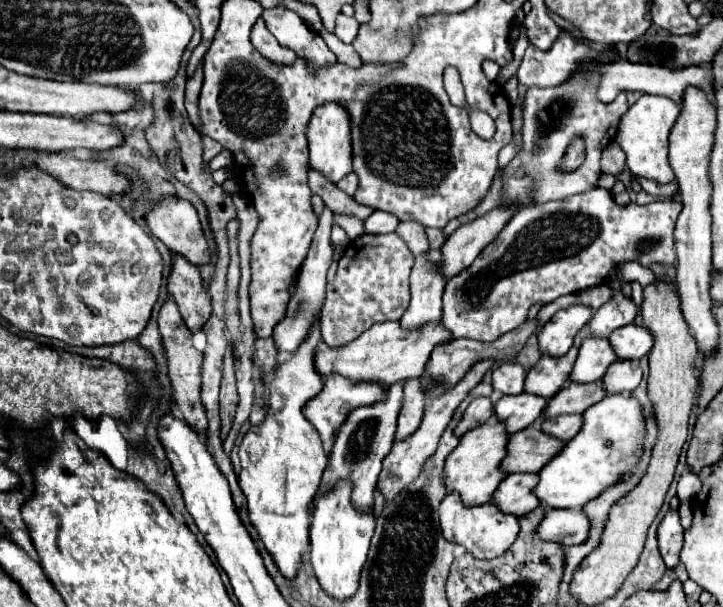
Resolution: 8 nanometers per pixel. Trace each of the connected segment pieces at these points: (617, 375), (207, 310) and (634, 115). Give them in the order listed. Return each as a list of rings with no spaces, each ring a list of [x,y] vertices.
[[[616,361],[604,375],[606,393],[632,393],[642,381],[642,369],[638,361]]]
[[[174,255],[174,265],[168,277],[168,293],[174,297],[186,327],[192,333],[200,331],[212,313],[210,295],[202,283],[200,271],[180,255]]]
[[[642,95],[620,119],[616,143],[626,153],[626,165],[634,177],[652,179],[656,183],[672,183],[674,171],[668,163],[668,135],[680,115],[680,105],[668,97]]]

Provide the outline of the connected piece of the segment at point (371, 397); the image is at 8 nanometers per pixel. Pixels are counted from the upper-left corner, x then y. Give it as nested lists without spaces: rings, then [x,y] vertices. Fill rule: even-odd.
[[[336,373],[328,377],[322,393],[316,395],[312,401],[308,401],[308,405],[304,407],[306,419],[320,433],[320,439],[322,439],[326,455],[330,455],[332,443],[336,439],[336,431],[340,429],[340,425],[348,417],[348,411],[354,411],[356,407],[364,407],[364,405],[372,405],[372,403],[382,403],[384,395],[386,395],[386,389],[388,389],[388,385],[376,383],[376,381],[352,381],[352,379],[346,379],[346,377],[336,375]]]

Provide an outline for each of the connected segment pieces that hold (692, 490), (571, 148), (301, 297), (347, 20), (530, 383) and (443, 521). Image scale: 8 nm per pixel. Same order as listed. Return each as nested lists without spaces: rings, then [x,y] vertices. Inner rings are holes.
[[[686,469],[684,475],[678,481],[678,497],[680,497],[680,501],[690,501],[690,497],[696,497],[700,487],[702,487],[700,477],[696,473],[692,473],[690,469]]]
[[[580,137],[572,139],[572,143],[568,145],[564,159],[562,159],[562,171],[574,171],[574,167],[578,167],[584,161],[584,155],[586,155],[584,141]]]
[[[324,207],[322,215],[318,217],[320,223],[318,223],[318,229],[314,233],[314,239],[312,239],[312,245],[310,245],[310,251],[306,255],[306,261],[300,269],[300,275],[298,275],[298,289],[294,293],[294,297],[290,299],[288,303],[288,313],[286,317],[276,325],[274,329],[274,341],[276,341],[276,347],[278,351],[284,351],[284,353],[294,353],[300,343],[304,341],[304,337],[308,335],[310,327],[312,327],[312,321],[316,319],[316,315],[320,313],[320,307],[324,303],[324,297],[326,297],[326,271],[332,263],[332,245],[330,245],[330,229],[332,229],[332,211],[328,207]]]
[[[338,15],[336,17],[336,29],[334,29],[336,37],[344,43],[352,43],[358,35],[358,22],[353,17],[346,17],[346,15]]]
[[[572,347],[562,357],[542,355],[540,361],[528,371],[524,391],[552,399],[568,383],[568,371],[572,371],[572,363],[576,361],[576,355],[578,355],[578,347]]]
[[[452,491],[440,503],[440,527],[448,541],[464,545],[472,555],[476,555],[476,559],[494,559],[506,553],[516,541],[520,533],[520,519],[516,515],[500,511],[494,503],[464,507],[464,503],[460,503],[460,495]]]

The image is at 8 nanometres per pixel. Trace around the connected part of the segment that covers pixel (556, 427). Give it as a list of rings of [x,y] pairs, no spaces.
[[[560,415],[556,419],[546,417],[540,427],[548,435],[566,441],[566,439],[572,439],[572,435],[576,435],[580,431],[580,423],[582,423],[582,417],[580,415]]]

